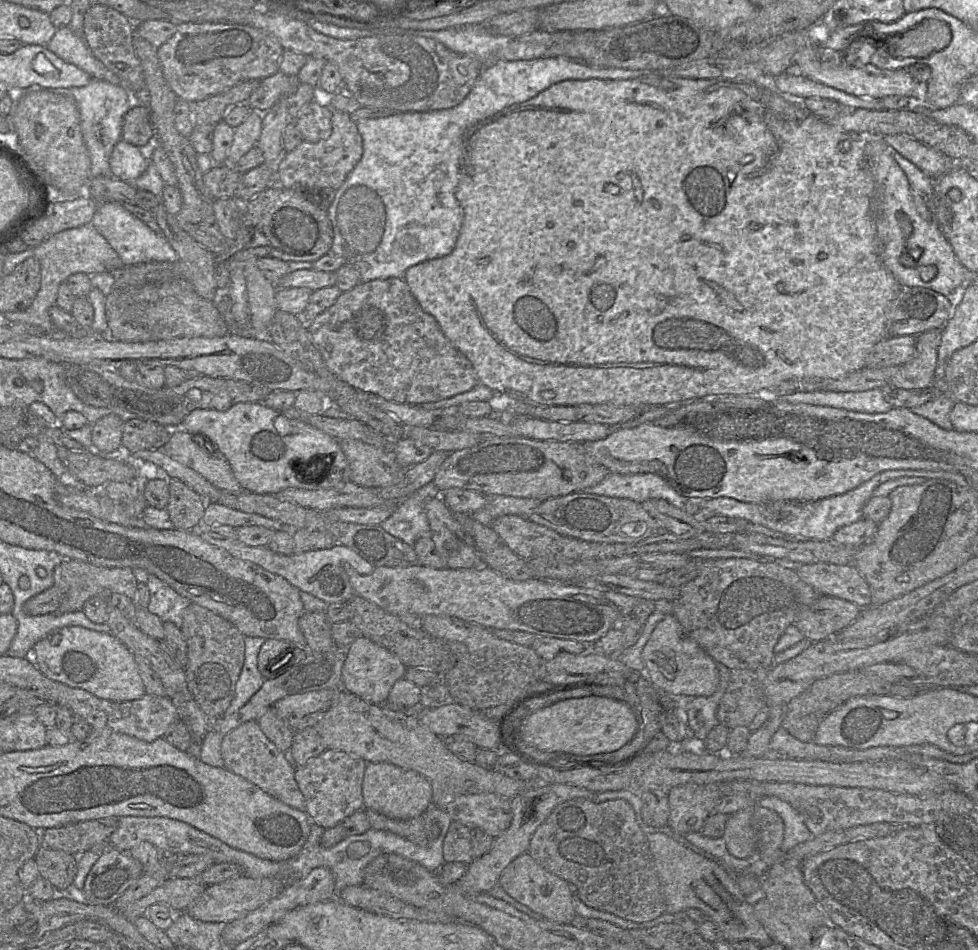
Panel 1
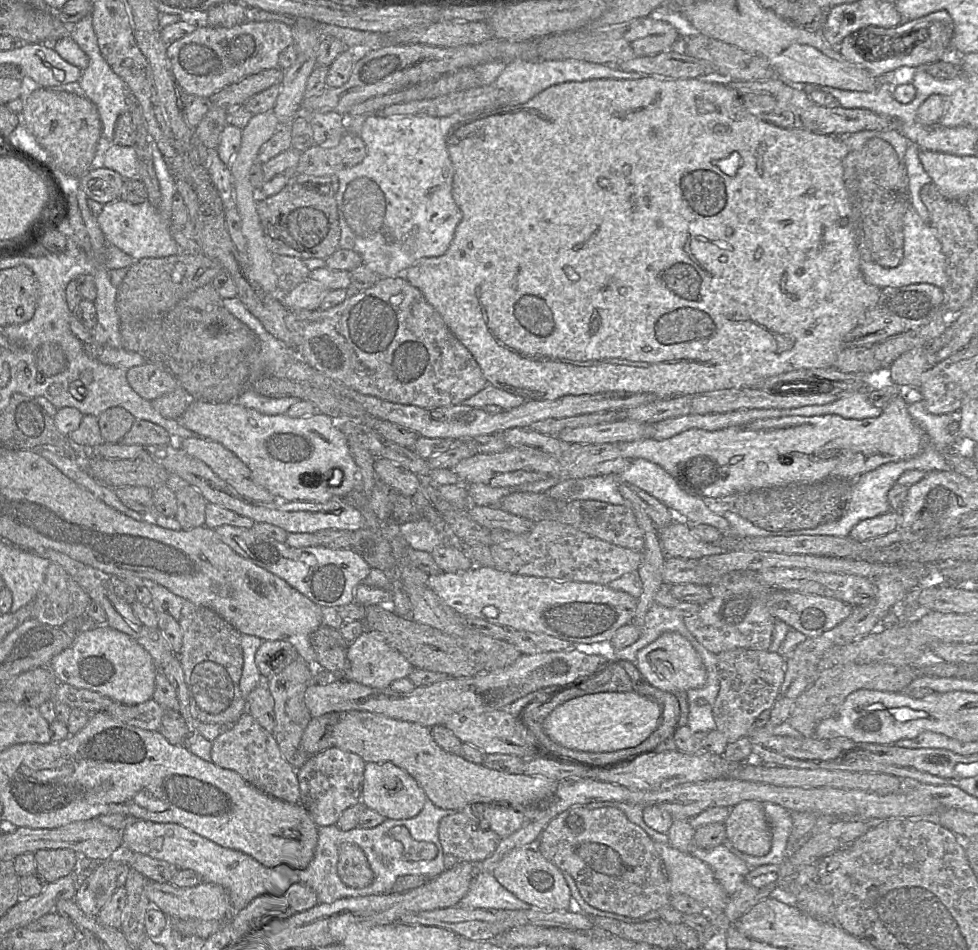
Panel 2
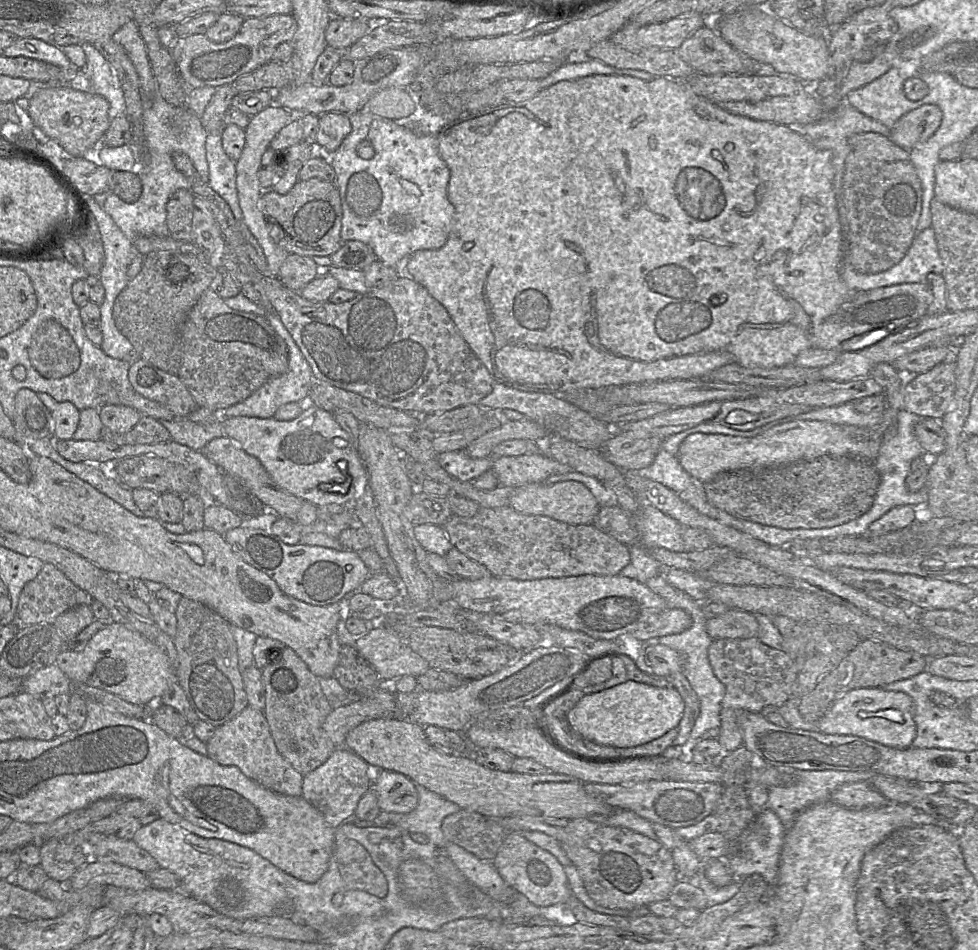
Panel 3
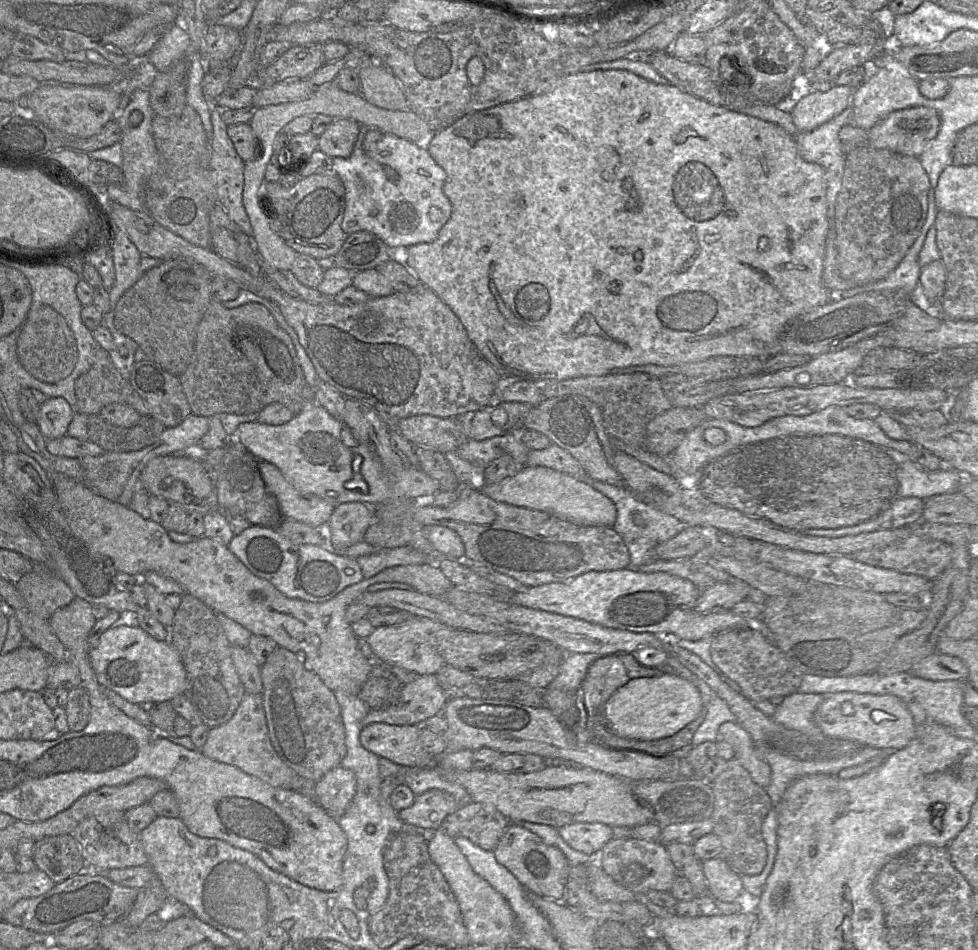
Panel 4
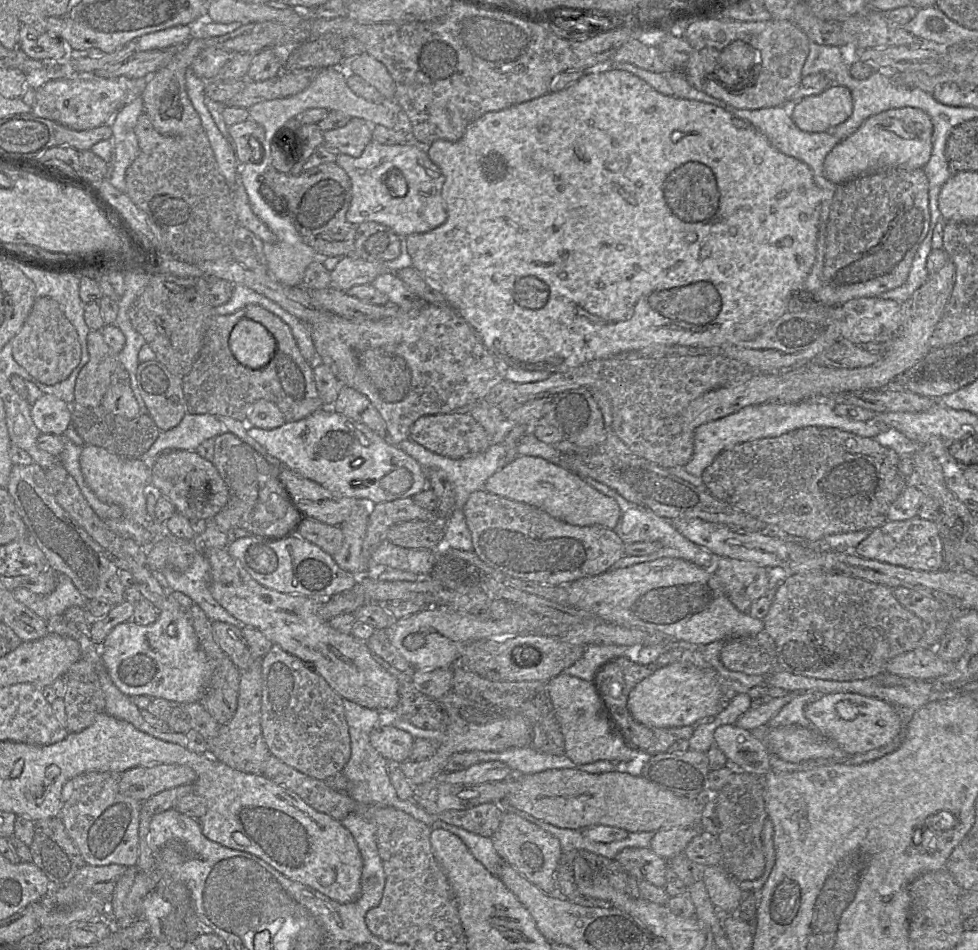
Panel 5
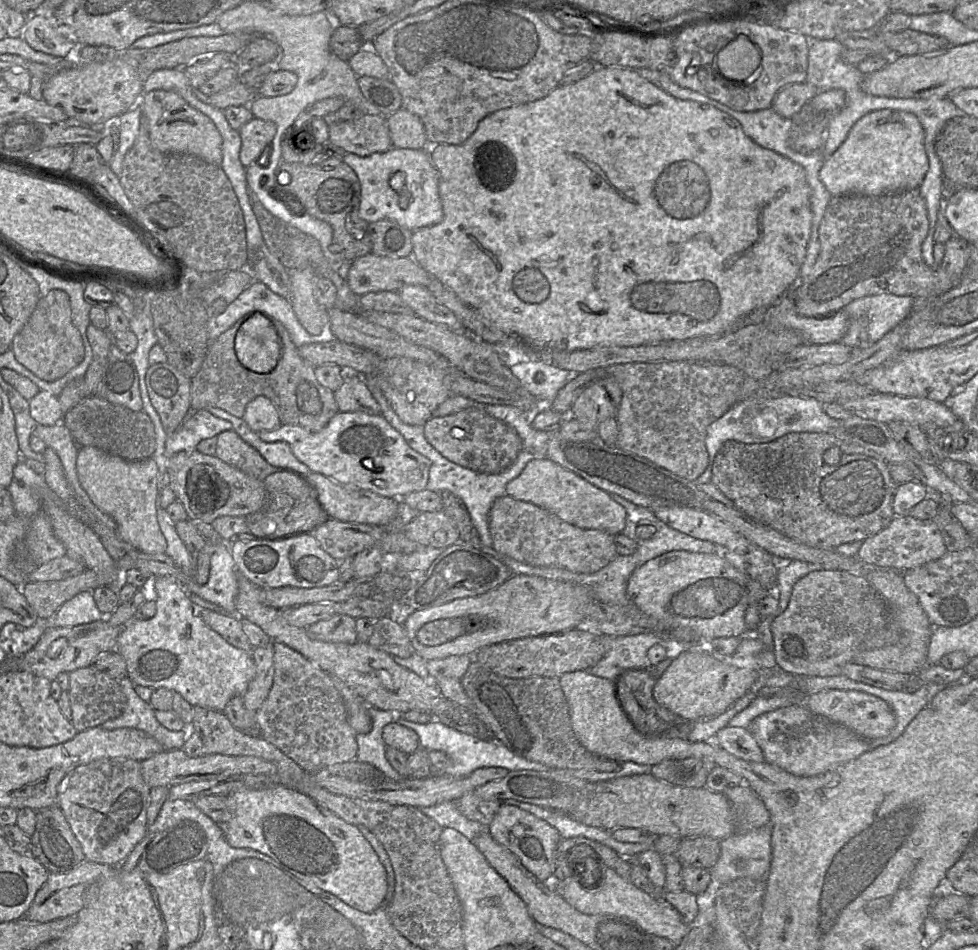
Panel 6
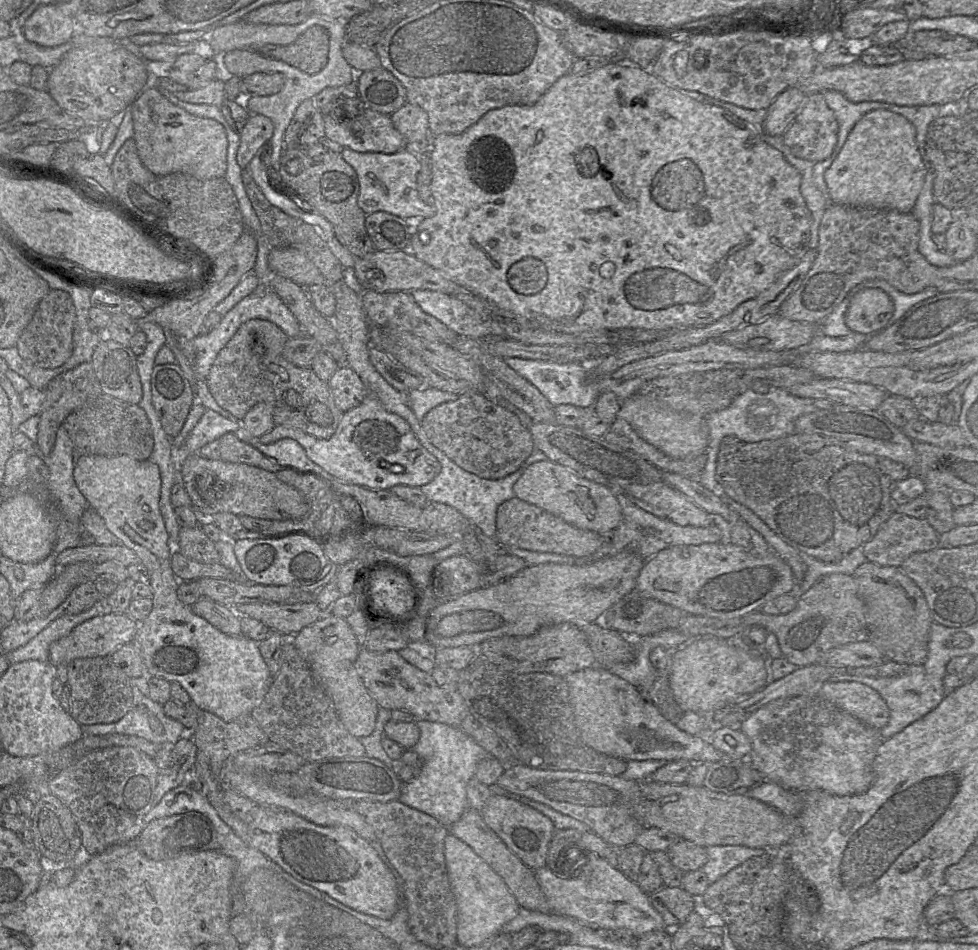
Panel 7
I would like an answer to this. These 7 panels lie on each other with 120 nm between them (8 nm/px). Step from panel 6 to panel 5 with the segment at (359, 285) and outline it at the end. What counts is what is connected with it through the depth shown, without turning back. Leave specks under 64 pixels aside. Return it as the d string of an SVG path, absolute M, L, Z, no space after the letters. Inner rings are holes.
M346 255L330 271L330 287L346 292L356 285L371 284L376 277L387 271L392 271L389 263L369 262Z

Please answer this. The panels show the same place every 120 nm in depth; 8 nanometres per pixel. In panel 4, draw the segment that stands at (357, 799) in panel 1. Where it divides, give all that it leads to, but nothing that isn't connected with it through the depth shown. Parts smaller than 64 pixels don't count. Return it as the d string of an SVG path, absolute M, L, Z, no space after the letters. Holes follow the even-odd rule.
M338 765L315 784L314 799L329 815L338 819L349 807L356 792L355 774Z

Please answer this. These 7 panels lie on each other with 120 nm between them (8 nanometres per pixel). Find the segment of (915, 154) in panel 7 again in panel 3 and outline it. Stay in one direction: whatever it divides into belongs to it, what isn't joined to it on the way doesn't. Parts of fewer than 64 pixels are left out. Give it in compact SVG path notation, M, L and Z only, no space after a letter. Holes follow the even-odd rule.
M924 104L903 115L892 128L888 138L897 146L911 150L926 142L939 128L942 111L934 104Z

